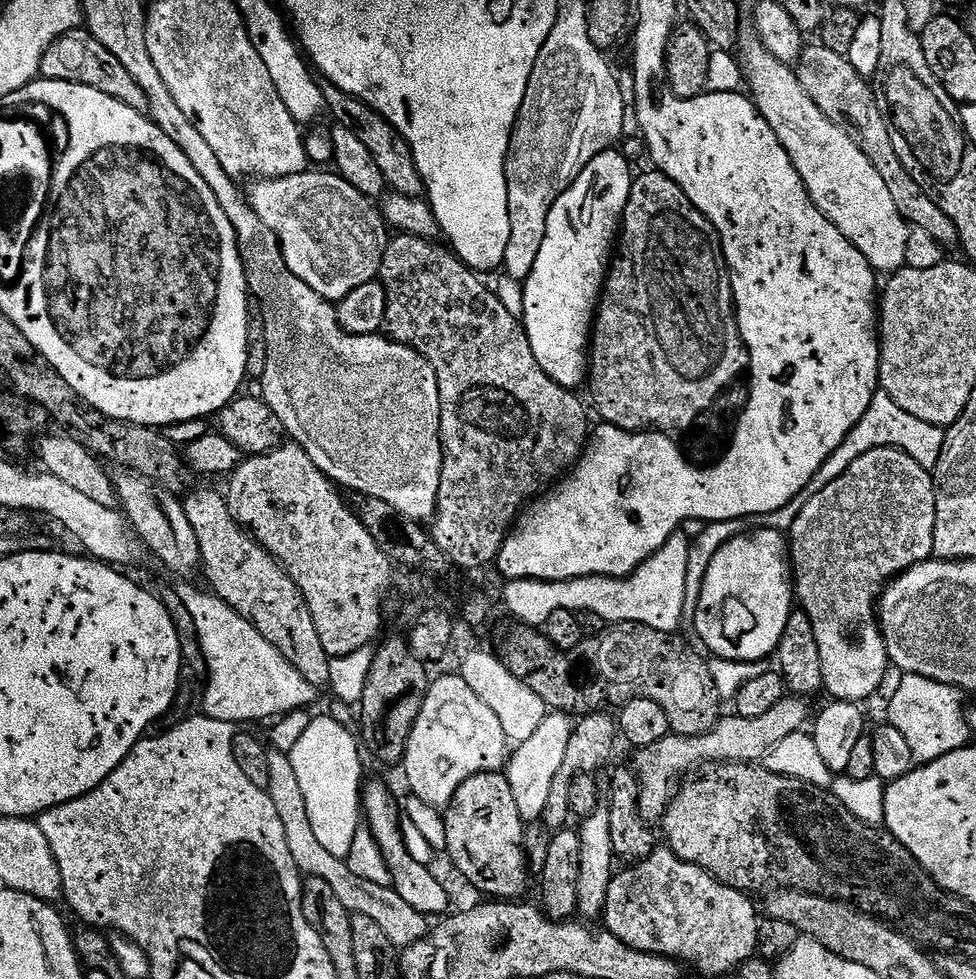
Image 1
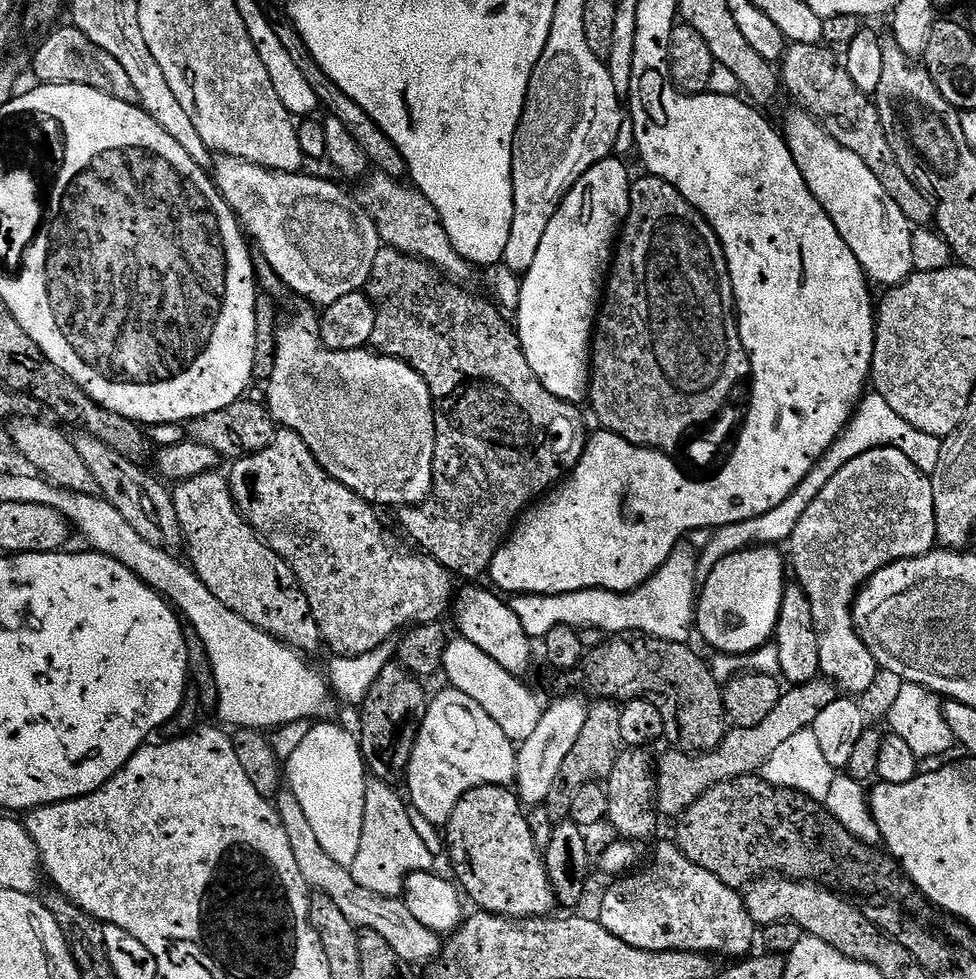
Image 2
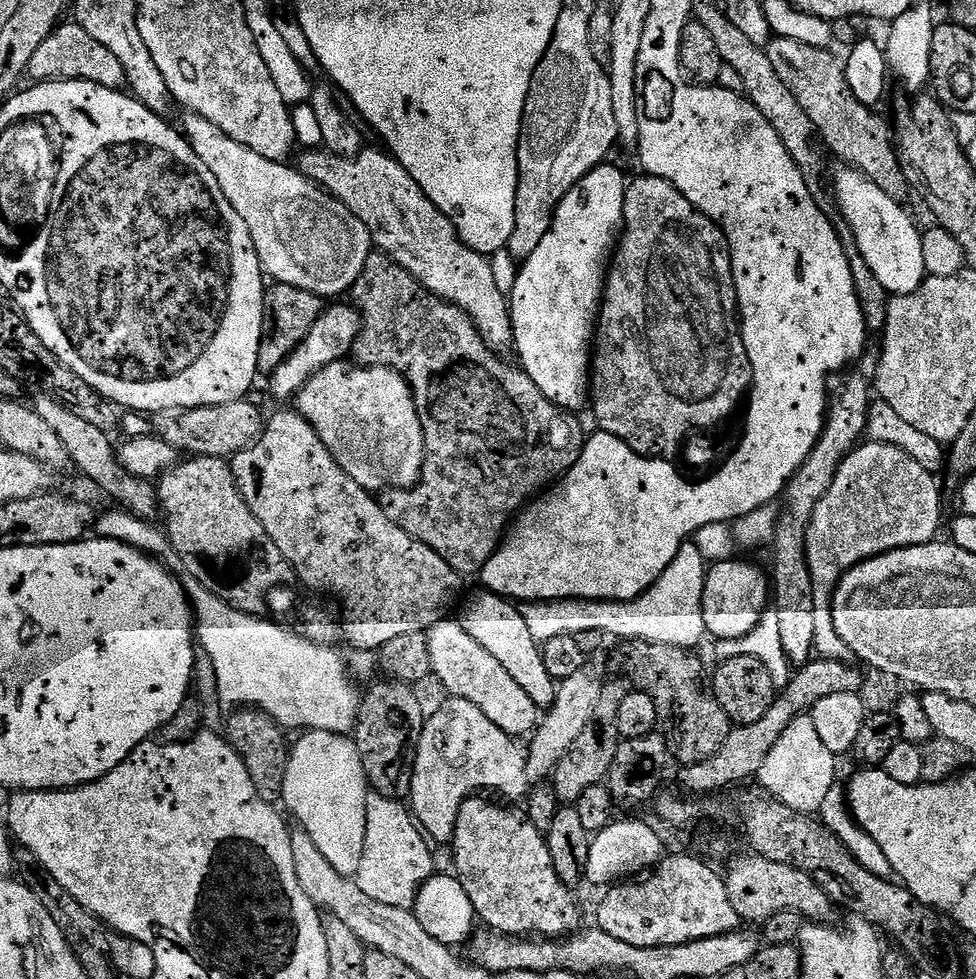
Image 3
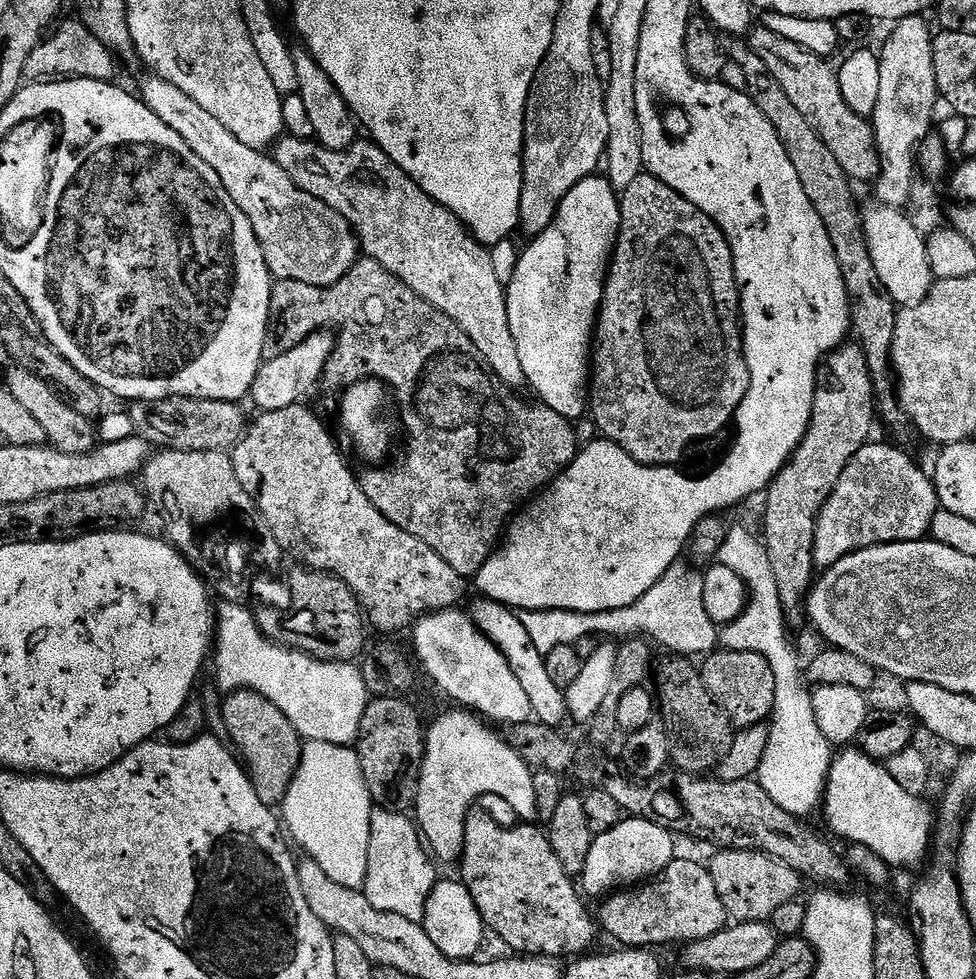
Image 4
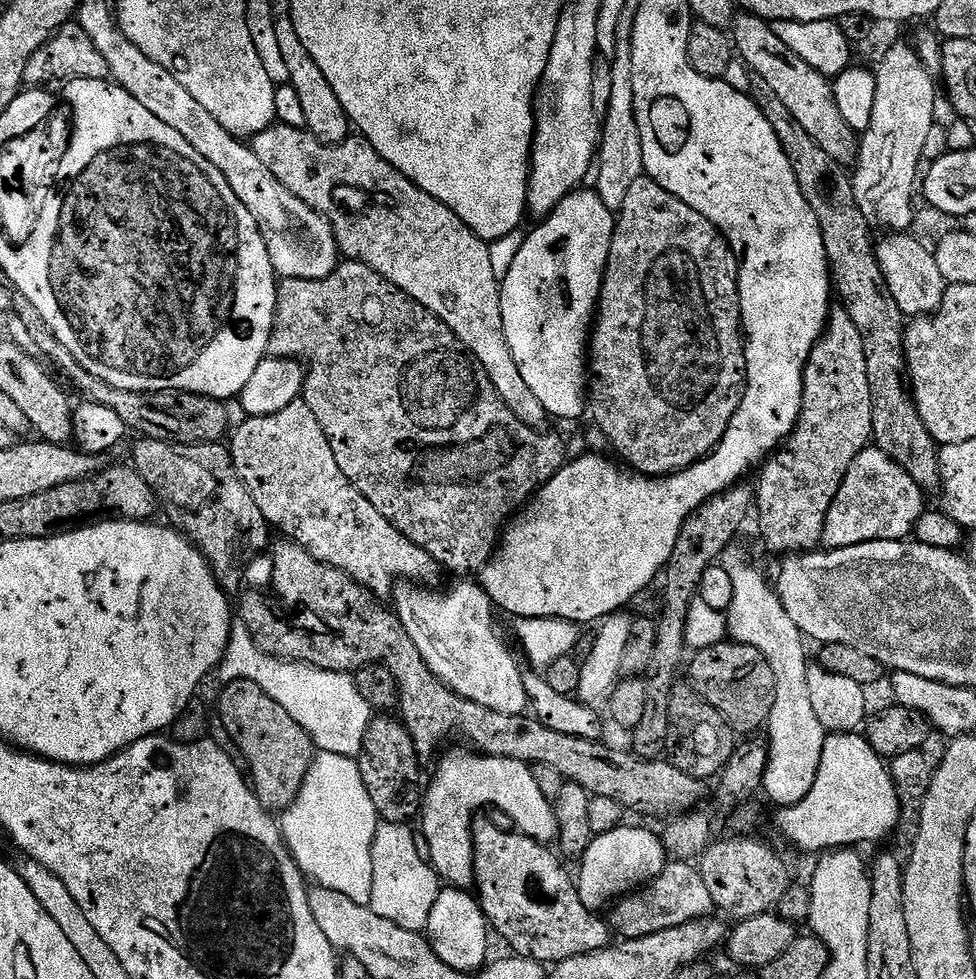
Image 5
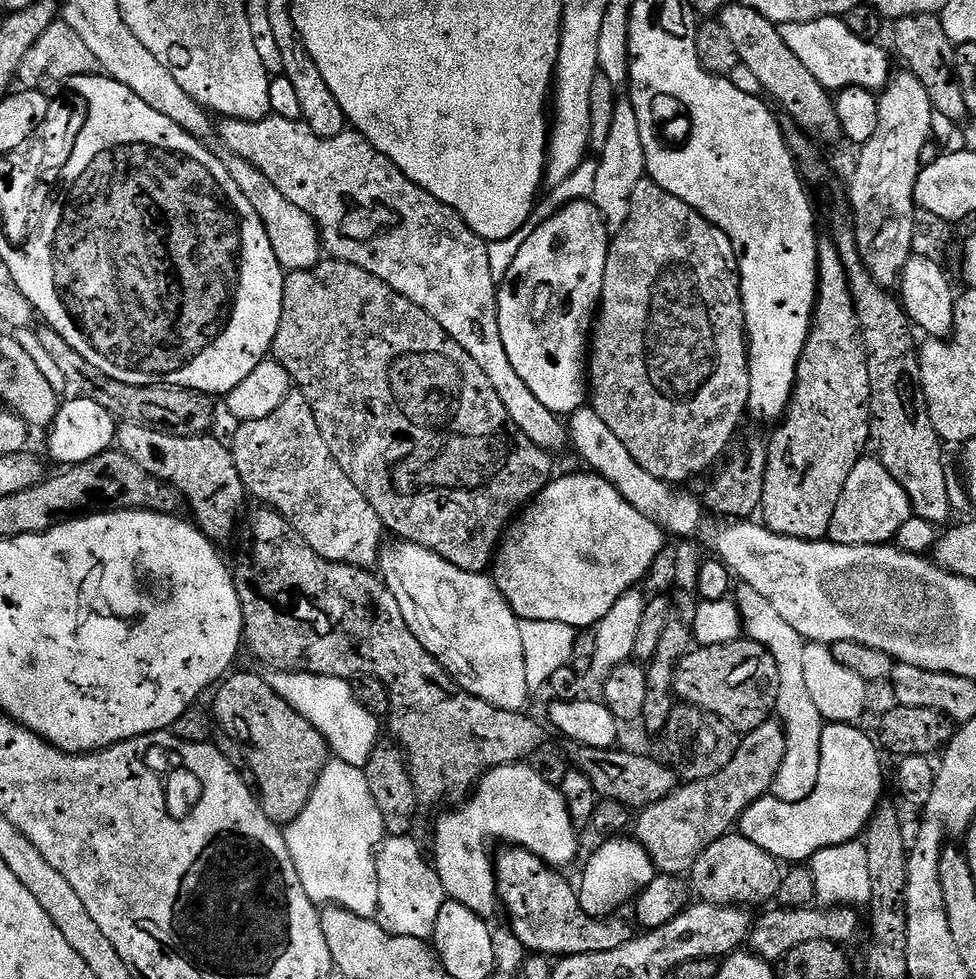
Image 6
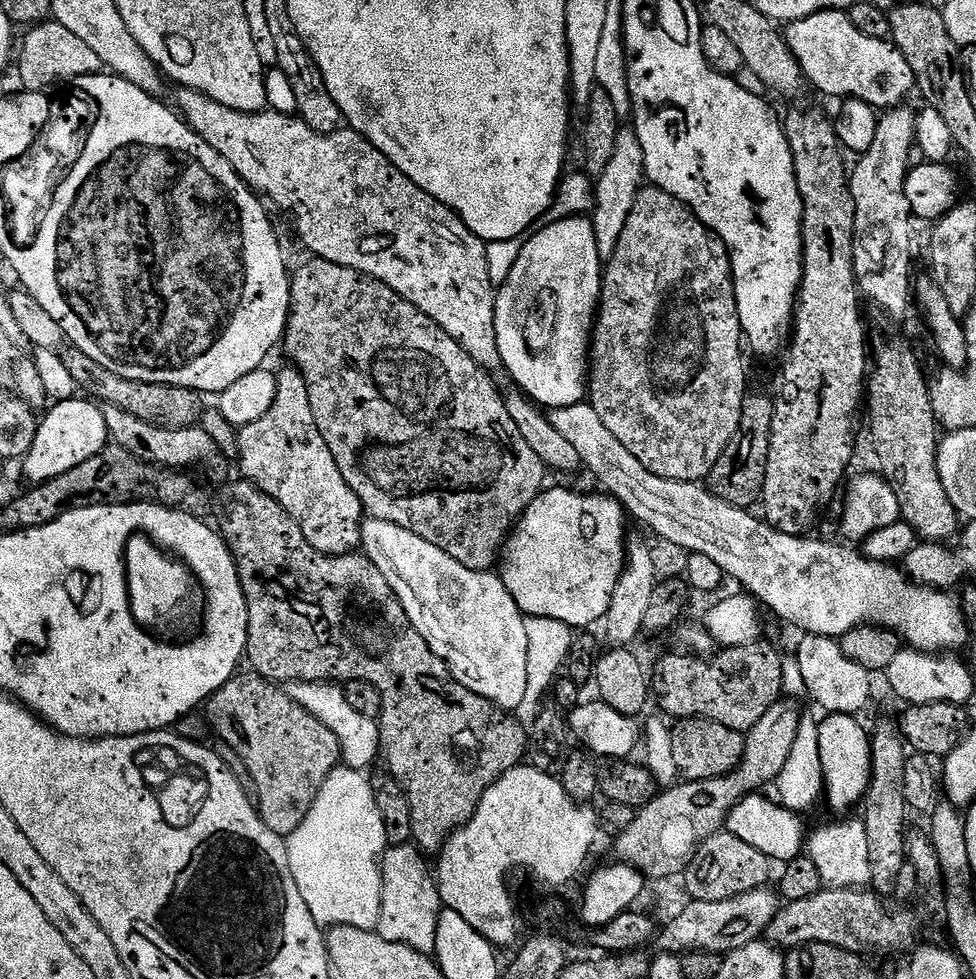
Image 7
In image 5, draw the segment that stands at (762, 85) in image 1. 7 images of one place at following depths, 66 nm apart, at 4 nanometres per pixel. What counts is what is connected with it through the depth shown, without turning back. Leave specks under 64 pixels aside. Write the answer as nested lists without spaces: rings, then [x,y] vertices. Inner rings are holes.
[[[888,234],[885,240],[875,245],[876,257],[882,266],[882,274],[886,278],[886,286],[890,286],[890,294],[894,294],[894,302],[898,302],[898,310],[904,312],[905,317],[931,316],[940,308],[946,287],[935,255],[927,252],[915,241],[911,234]]]

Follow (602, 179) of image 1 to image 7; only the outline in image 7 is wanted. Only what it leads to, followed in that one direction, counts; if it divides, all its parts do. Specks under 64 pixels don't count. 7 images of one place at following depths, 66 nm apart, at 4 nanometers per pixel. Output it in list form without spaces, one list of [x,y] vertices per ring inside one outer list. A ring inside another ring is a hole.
[[[571,216],[553,224],[545,223],[543,227],[541,232],[533,231],[524,240],[506,282],[499,285],[494,330],[503,371],[512,375],[513,382],[521,388],[517,389],[527,399],[551,410],[574,406],[585,399],[586,369],[590,364],[590,333],[600,302],[602,261],[591,219]]]

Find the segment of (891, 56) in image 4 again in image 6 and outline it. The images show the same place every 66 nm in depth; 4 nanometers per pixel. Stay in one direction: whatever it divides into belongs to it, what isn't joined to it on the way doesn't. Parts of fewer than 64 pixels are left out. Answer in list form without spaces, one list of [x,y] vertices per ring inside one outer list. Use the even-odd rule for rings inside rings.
[[[909,70],[897,71],[889,79],[888,84],[879,93],[878,126],[874,129],[874,138],[859,149],[860,157],[856,160],[856,169],[850,180],[850,199],[852,201],[852,216],[856,220],[856,237],[858,250],[862,254],[862,262],[868,273],[882,287],[895,289],[900,282],[900,275],[906,262],[913,253],[912,239],[915,232],[916,199],[914,186],[920,173],[918,154],[932,135],[931,114],[933,112],[930,97],[925,86]]]

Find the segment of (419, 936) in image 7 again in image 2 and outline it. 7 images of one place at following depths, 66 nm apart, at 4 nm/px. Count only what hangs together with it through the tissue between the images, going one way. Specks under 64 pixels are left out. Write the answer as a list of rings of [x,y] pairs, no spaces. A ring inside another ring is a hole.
[[[373,779],[366,790],[366,806],[362,818],[362,842],[358,845],[358,854],[354,858],[350,871],[354,882],[358,882],[358,886],[363,886],[365,890],[374,890],[374,894],[400,898],[403,897],[404,884],[408,881],[408,875],[411,872],[433,871],[434,854],[430,850],[426,850],[426,842],[422,842],[422,838],[418,834],[416,820],[405,797],[401,793],[400,797],[394,788],[391,783]]]

